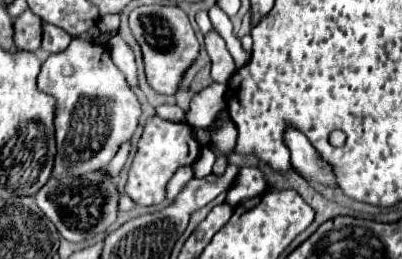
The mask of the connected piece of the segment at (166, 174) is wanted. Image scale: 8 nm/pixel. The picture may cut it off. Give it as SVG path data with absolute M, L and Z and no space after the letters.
M151 118L139 140L139 150L129 170L129 180L125 192L139 206L153 206L163 202L163 188L175 174L179 166L193 164L199 158L199 142L195 140L191 126L185 122L169 122L161 118Z

